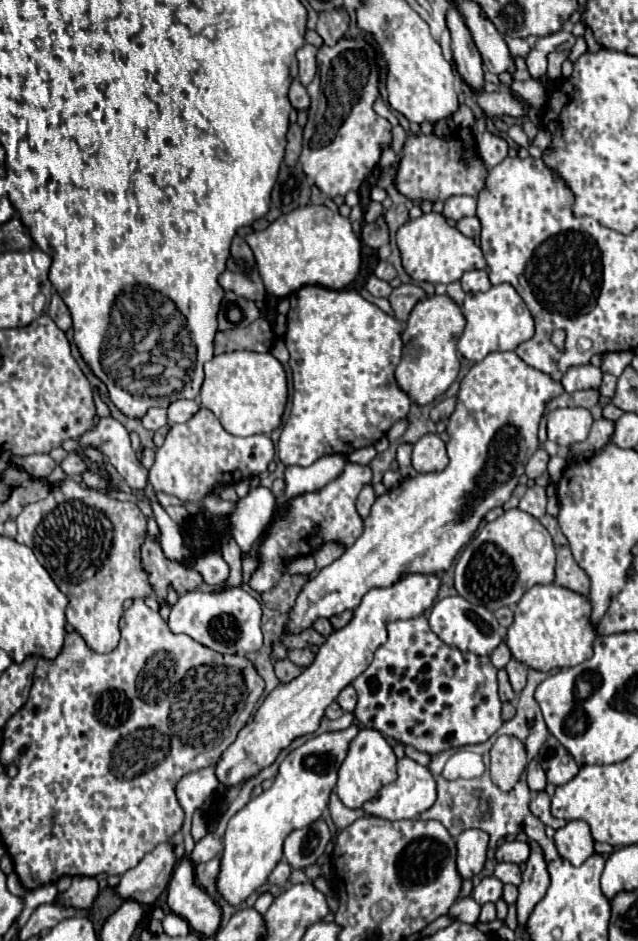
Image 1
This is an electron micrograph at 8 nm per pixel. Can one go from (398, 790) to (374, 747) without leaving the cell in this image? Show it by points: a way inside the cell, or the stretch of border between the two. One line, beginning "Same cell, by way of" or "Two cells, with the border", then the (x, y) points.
Two cells, with the border (362, 809), (363, 805), (377, 797), (379, 791), (385, 785), (390, 785), (393, 781), (397, 780), (396, 762), (398, 760)

